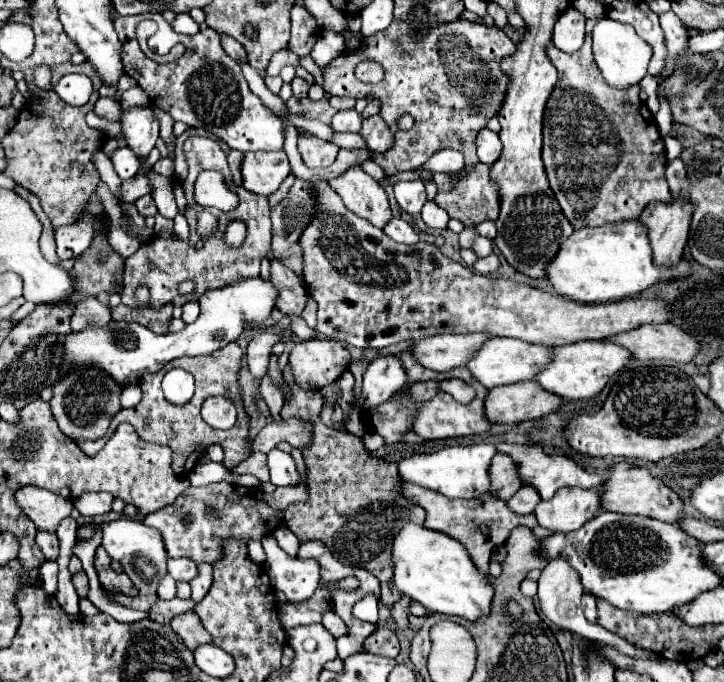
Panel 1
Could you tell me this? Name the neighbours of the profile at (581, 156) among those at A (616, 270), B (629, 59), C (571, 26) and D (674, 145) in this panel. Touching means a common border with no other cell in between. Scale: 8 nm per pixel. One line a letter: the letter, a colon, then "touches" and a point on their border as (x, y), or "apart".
A: touches (606, 223)
B: touches (602, 73)
C: touches (571, 52)
D: touches (664, 150)

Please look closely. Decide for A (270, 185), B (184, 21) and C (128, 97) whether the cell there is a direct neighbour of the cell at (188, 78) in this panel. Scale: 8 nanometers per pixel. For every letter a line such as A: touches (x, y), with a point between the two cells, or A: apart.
A: touches (262, 150)
B: touches (189, 34)
C: touches (146, 93)

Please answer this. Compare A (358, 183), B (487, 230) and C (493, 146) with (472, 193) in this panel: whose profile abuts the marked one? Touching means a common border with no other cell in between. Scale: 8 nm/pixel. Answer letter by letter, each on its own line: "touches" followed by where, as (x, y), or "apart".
A: apart
B: touches (485, 220)
C: touches (484, 163)

